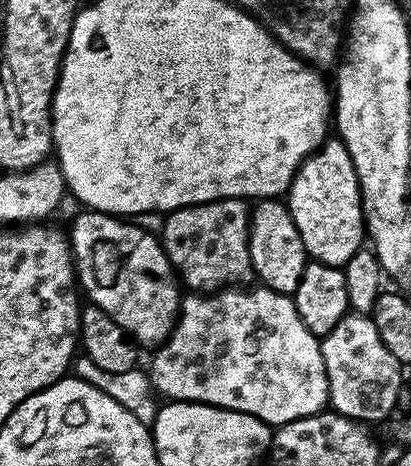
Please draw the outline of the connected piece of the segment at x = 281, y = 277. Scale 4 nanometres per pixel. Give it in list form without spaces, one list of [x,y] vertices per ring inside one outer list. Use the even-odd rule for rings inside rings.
[[[278,197],[255,202],[250,216],[250,265],[253,274],[259,275],[262,278],[259,280],[273,291],[293,296],[307,262],[304,241],[300,241],[289,206]]]

